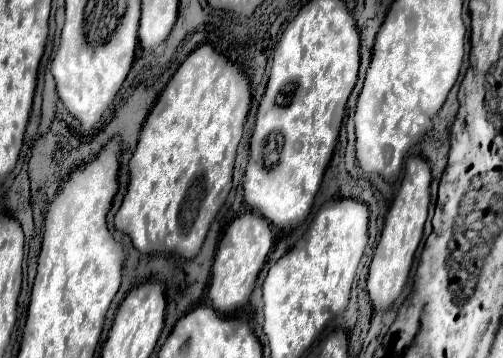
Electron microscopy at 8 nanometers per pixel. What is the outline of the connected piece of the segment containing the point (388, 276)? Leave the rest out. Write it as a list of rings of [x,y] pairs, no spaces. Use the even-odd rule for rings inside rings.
[[[408,157],[406,161],[406,173],[400,185],[400,191],[396,199],[392,201],[392,207],[386,213],[384,231],[378,241],[370,275],[368,275],[368,295],[372,299],[372,305],[376,311],[388,311],[392,303],[402,293],[404,285],[408,283],[408,275],[412,269],[414,253],[422,239],[422,229],[428,217],[428,205],[430,205],[430,165],[424,157]]]

